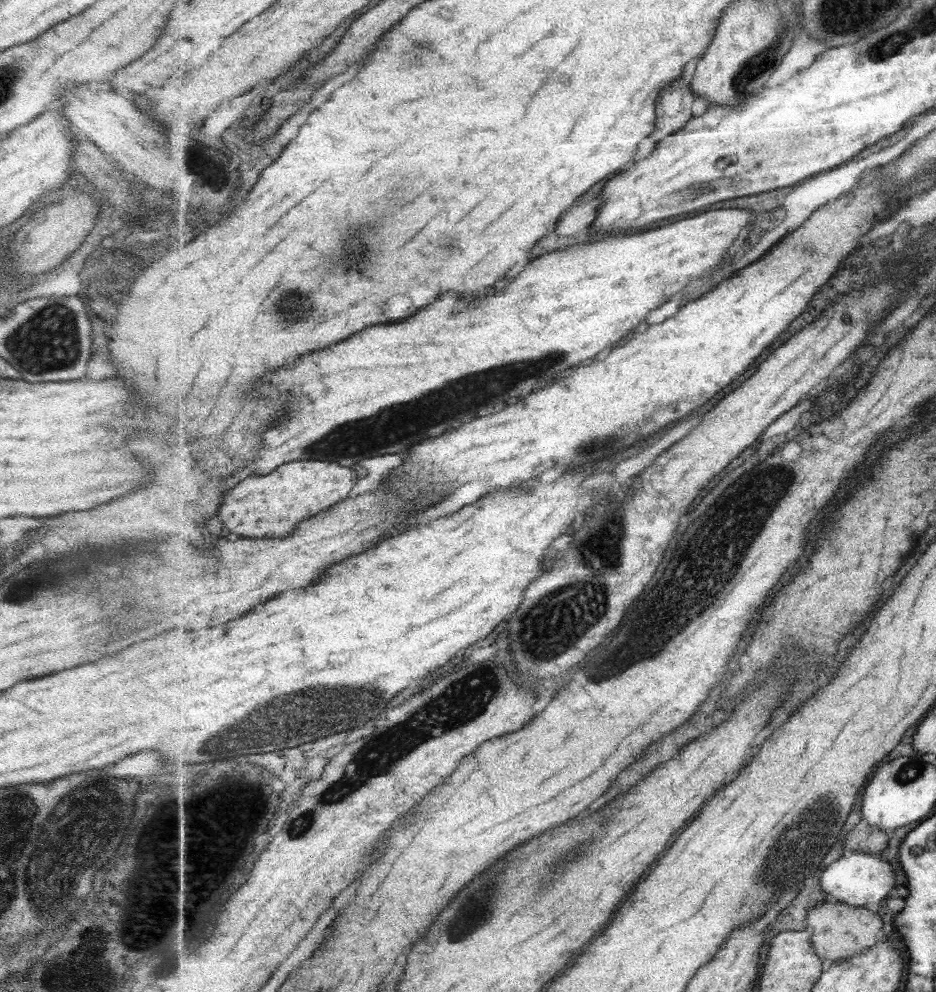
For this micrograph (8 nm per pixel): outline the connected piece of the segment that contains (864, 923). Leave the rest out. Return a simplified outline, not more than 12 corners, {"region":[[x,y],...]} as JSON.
{"region":[[822,901],[807,912],[825,965],[884,940],[874,907]]}

